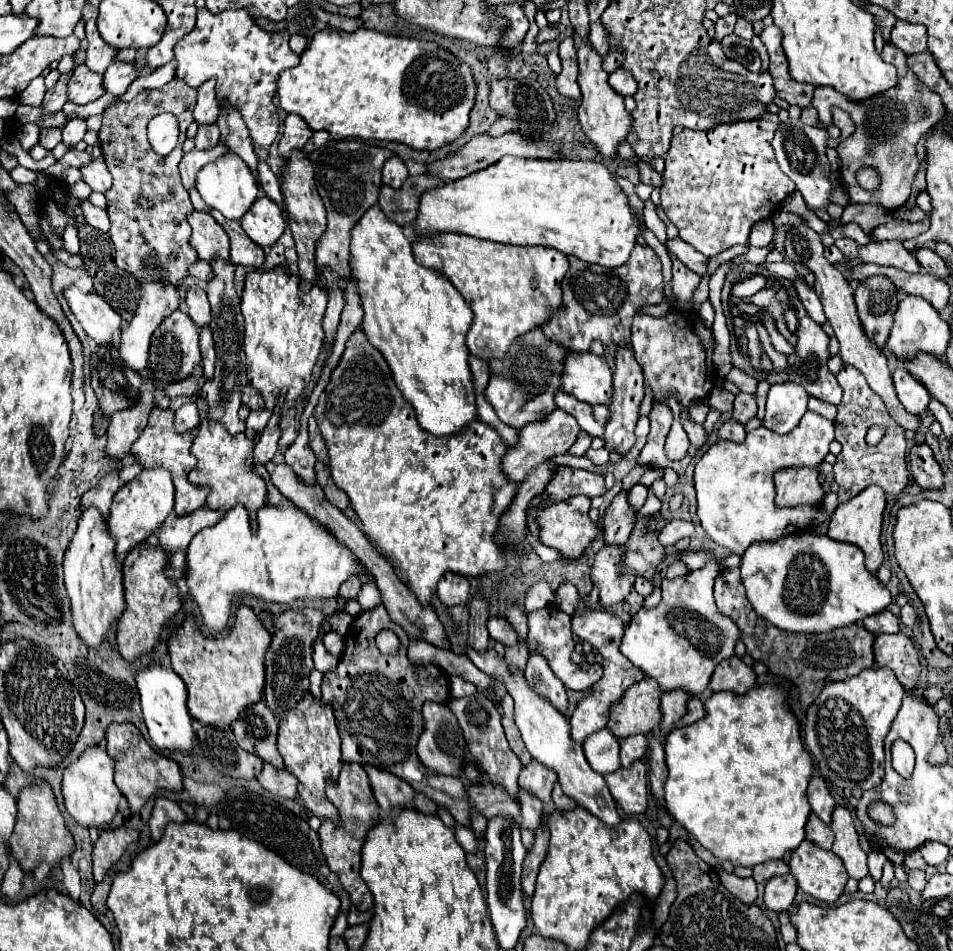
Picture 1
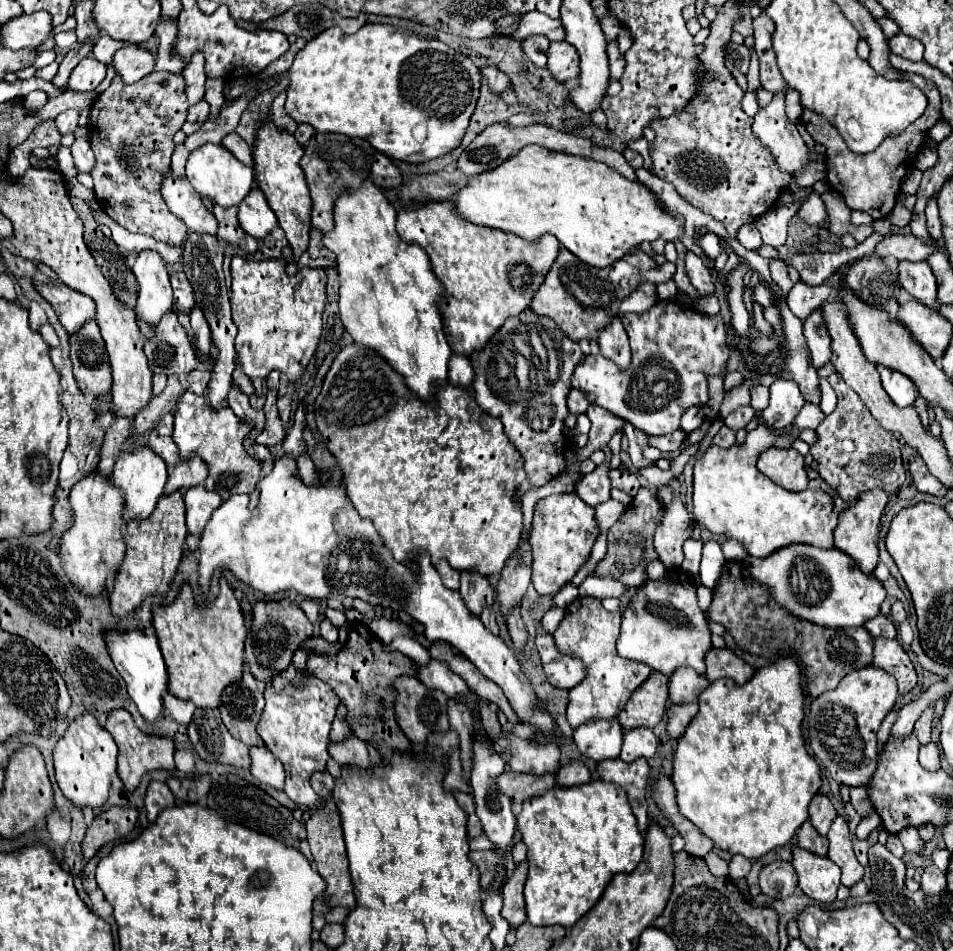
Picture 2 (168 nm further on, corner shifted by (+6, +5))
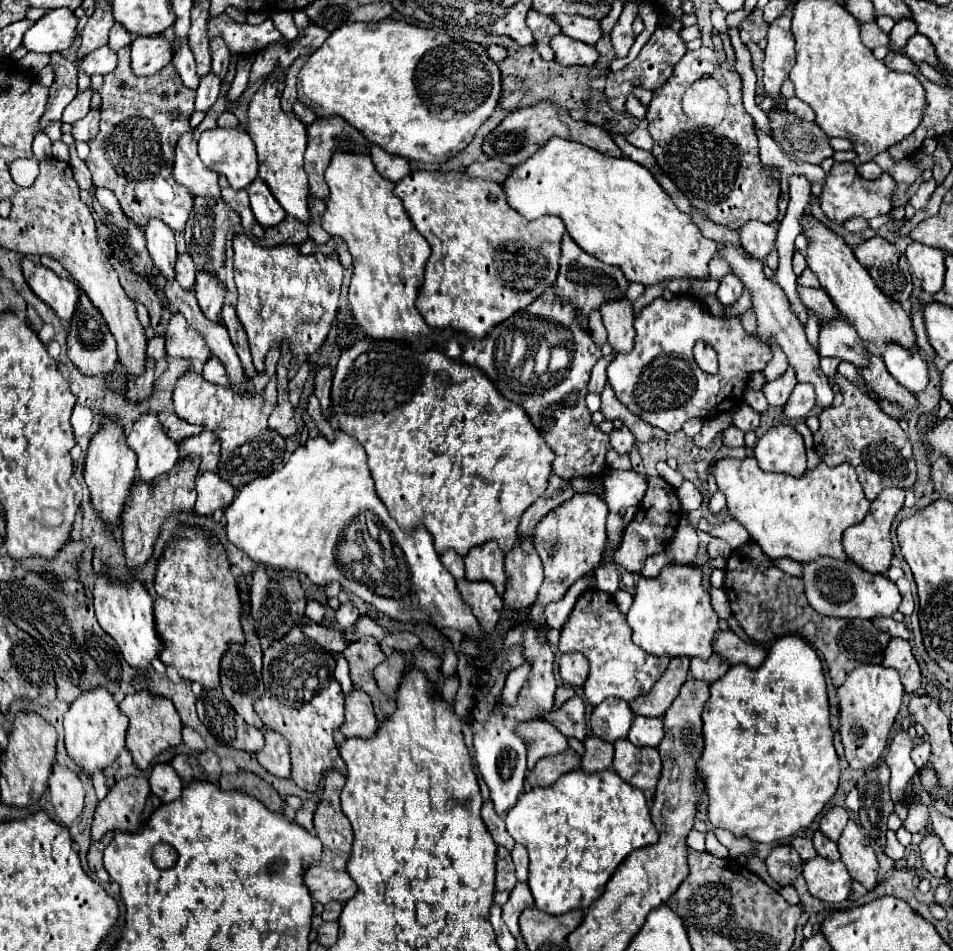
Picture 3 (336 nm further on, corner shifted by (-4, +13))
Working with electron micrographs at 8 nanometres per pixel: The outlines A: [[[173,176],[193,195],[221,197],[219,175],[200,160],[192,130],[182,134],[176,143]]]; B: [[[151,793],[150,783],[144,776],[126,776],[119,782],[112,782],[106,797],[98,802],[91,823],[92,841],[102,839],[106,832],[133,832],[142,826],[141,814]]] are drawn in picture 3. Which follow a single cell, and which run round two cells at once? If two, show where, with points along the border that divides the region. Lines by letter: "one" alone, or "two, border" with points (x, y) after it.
A: one
B: one

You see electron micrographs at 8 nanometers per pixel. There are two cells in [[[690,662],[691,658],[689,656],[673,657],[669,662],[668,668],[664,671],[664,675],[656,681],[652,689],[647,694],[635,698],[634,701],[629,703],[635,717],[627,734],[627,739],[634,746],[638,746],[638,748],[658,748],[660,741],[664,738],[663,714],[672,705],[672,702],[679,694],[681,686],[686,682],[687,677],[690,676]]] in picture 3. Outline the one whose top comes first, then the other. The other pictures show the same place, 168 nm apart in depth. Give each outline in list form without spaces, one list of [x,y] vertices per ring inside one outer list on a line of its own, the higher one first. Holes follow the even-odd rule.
[[[689,656],[673,657],[664,675],[656,681],[652,689],[629,703],[633,714],[643,717],[663,717],[678,696],[681,686],[690,676],[690,662]]]
[[[635,716],[627,739],[638,748],[658,748],[660,741],[664,738],[663,717]]]

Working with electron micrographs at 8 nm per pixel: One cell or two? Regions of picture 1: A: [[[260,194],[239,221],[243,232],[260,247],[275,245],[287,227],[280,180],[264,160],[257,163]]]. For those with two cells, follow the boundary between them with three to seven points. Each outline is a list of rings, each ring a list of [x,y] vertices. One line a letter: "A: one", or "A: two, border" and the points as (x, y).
A: two, border (260, 193), (262, 192), (282, 206)

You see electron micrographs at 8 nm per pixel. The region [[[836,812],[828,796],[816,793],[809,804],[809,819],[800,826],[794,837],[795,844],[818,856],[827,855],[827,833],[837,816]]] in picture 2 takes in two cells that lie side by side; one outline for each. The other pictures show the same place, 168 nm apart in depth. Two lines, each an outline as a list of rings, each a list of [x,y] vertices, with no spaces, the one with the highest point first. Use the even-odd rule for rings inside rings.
[[[816,793],[809,804],[809,819],[822,836],[827,836],[830,826],[837,816],[830,798],[824,794]]]
[[[806,819],[806,822],[800,826],[794,840],[796,845],[809,852],[817,854],[818,856],[827,855],[829,847],[828,838],[817,832],[812,822],[810,822],[810,819]]]

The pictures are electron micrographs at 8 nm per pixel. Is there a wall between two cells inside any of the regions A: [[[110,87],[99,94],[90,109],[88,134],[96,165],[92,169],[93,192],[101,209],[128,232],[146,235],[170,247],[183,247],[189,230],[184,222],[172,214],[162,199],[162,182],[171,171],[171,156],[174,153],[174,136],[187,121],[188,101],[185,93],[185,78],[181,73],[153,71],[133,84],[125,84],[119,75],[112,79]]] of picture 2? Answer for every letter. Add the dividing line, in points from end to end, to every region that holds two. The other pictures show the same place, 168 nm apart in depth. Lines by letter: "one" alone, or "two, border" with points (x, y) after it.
A: one

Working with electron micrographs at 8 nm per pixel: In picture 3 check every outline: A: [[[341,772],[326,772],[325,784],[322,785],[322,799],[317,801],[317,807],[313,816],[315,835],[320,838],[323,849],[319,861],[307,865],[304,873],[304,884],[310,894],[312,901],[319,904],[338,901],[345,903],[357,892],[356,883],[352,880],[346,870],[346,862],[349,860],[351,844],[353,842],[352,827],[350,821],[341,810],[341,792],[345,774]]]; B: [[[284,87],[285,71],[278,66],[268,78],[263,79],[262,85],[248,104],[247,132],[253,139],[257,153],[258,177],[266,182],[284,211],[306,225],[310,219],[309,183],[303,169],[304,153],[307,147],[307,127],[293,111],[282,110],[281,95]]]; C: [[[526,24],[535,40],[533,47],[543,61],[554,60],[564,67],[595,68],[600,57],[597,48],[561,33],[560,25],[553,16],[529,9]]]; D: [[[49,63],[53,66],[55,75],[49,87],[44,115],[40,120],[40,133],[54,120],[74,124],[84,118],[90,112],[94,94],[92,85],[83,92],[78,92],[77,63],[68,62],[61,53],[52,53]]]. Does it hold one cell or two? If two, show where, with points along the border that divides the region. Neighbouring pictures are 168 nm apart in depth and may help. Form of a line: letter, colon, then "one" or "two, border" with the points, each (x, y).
A: one
B: one
C: two, border (560, 33), (558, 32), (548, 42), (549, 47), (553, 51), (554, 59)
D: two, border (78, 92), (63, 109), (60, 116), (61, 119)

